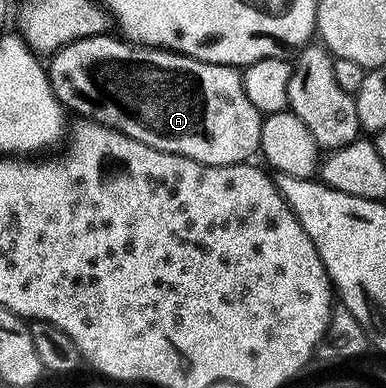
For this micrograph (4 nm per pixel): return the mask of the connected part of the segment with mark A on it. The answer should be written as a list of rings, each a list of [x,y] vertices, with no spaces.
[[[105,33],[79,39],[51,56],[46,67],[48,79],[52,82],[56,100],[69,112],[77,111],[80,114],[77,116],[101,123],[134,141],[142,141],[142,145],[185,155],[202,165],[246,163],[253,158],[252,154],[255,156],[259,152],[262,116],[254,105],[250,105],[237,68],[221,63],[203,63],[174,51],[133,45],[113,35]]]

